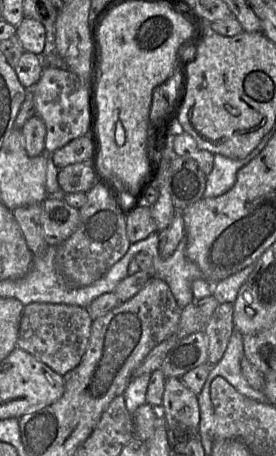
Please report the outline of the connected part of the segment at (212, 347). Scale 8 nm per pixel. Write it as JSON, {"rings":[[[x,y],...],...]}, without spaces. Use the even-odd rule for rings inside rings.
{"rings":[[[232,303],[219,304],[203,330],[207,336],[207,364],[211,366],[221,360],[228,347],[234,332],[233,311]]]}

